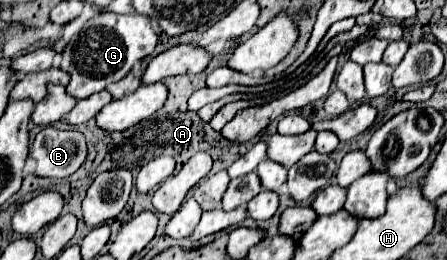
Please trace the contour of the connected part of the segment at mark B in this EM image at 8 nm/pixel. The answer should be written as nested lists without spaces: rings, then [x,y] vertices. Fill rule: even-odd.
[[[43,128],[31,146],[31,158],[37,162],[35,176],[69,178],[85,162],[85,136],[77,130]]]

